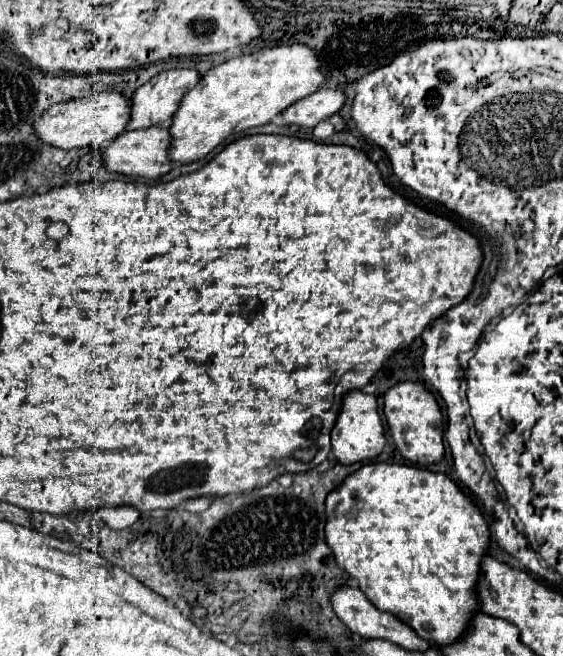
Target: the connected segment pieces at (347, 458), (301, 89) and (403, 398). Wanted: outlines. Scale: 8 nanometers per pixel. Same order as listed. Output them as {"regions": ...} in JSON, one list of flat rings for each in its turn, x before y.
{"regions":[[[351,390,343,396,339,418,331,430,331,446,335,450,335,458,341,464,353,464,371,460,381,454,385,446,385,432,377,412,377,400,373,394,363,394,361,390]],[[303,44,263,48,257,54,231,58,213,66,205,76,201,76,197,86,183,96,181,106,171,118,171,144,167,148,169,160,181,164,201,160,231,134,271,122,287,106,287,112,281,114,287,124,313,128,321,120,337,114,345,102,343,90,319,88,323,80,325,76,319,72,315,52]],[[399,382,385,392,385,418,389,424,389,434,399,450,399,454,415,464,439,462,445,454,443,448,443,414,435,396,415,382]]]}

